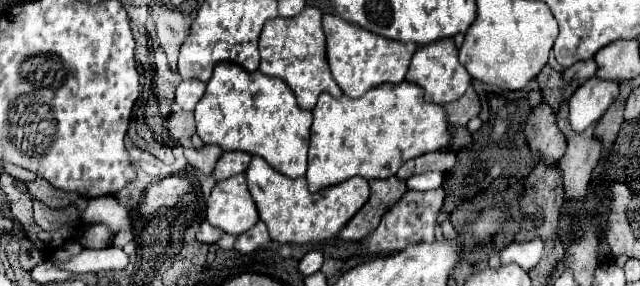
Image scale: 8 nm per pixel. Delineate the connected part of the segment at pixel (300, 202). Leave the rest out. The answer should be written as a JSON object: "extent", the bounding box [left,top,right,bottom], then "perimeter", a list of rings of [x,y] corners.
{"extent":[245,157,369,243],"perimeter":[[[253,157],[245,175],[259,209],[259,219],[267,225],[271,239],[279,243],[315,243],[331,239],[369,199],[369,183],[363,177],[351,177],[335,187],[309,193],[305,177],[289,179],[271,169],[263,157]]]}

